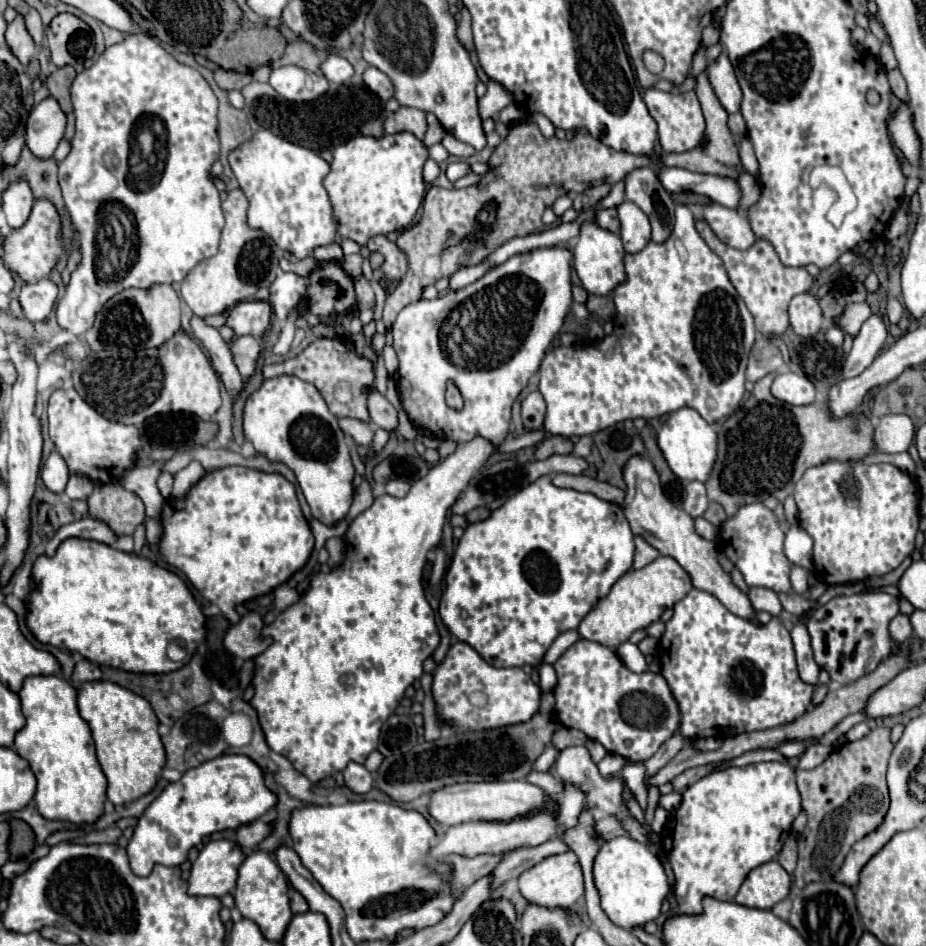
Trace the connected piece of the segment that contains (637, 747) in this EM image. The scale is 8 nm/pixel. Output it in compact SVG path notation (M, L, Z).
M577 640L555 664L557 672L557 684L553 688L555 696L555 718L559 724L565 728L575 728L581 730L587 738L601 742L607 752L619 754L627 758L629 762L645 762L649 760L657 748L679 728L679 710L675 704L675 698L671 696L669 684L663 680L661 674L653 672L643 672L635 674L631 672L617 656L615 650L591 642L591 640Z

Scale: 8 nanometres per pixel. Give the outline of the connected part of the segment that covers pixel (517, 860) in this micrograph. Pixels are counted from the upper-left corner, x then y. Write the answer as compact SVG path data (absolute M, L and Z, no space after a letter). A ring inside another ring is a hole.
M551 838L551 840L547 840L545 844L539 844L539 846L521 846L517 850L509 852L499 862L499 866L491 872L493 874L491 888L497 888L503 882L515 880L521 872L535 866L539 860L553 856L553 854L559 854L559 852L567 852L567 850L569 848L567 848L567 844L563 844L561 838Z

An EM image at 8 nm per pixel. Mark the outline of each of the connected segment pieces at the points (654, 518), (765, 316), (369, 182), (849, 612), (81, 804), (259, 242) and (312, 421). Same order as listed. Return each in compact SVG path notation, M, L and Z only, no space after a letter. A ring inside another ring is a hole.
M633 456L625 466L625 482L627 482L627 496L623 502L625 516L631 524L633 534L645 538L653 548L657 548L663 556L675 558L685 572L691 574L693 586L717 596L733 614L751 620L753 608L749 598L731 582L731 576L723 572L717 562L717 544L701 538L693 528L693 518L663 494L659 474L655 472L653 464L647 456Z
M705 220L697 222L697 232L701 238L707 242L707 246L723 260L727 274L731 278L731 284L743 298L745 306L755 318L757 332L761 336L773 336L773 334L783 334L789 328L789 316L787 316L787 304L795 294L807 292L813 288L813 278L805 268L791 268L781 264L775 248L767 240L757 240L751 248L747 250L737 250L727 244L723 244L713 230L707 226Z
M397 132L397 134L383 134L381 138L373 136L355 136L345 144L333 148L331 170L323 180L323 186L329 192L329 200L333 206L333 216L337 220L337 236L341 240L355 240L359 246L365 246L369 238L377 234L391 234L403 228L409 228L413 216L417 214L423 196L425 196L425 182L423 182L423 164L429 158L425 144L411 132Z
M885 592L831 598L809 618L809 634L817 664L829 672L831 680L839 680L843 686L859 680L859 676L865 676L867 672L873 672L893 650L889 622L897 612L899 600Z
M29 676L19 692L27 724L15 736L15 752L31 764L37 778L35 804L43 818L95 824L103 814L107 778L95 756L89 724L77 708L77 690L57 676Z
M235 188L227 192L221 208L225 214L225 228L221 232L217 254L199 262L181 282L181 296L199 318L223 314L239 300L251 300L261 286L269 286L275 280L279 268L279 260L273 252L273 240L265 232L247 224L249 200L243 190Z
M287 374L265 378L261 388L245 402L243 430L257 454L265 454L273 462L283 462L295 472L313 518L327 526L345 518L353 500L355 488L351 482L355 468L337 418L329 412L313 384Z

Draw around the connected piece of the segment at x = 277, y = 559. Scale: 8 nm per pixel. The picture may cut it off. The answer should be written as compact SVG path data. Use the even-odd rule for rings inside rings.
M243 466L207 472L185 496L167 498L161 526L161 556L179 568L205 600L217 604L231 624L239 622L237 604L285 584L307 564L315 544L295 486L281 474Z

